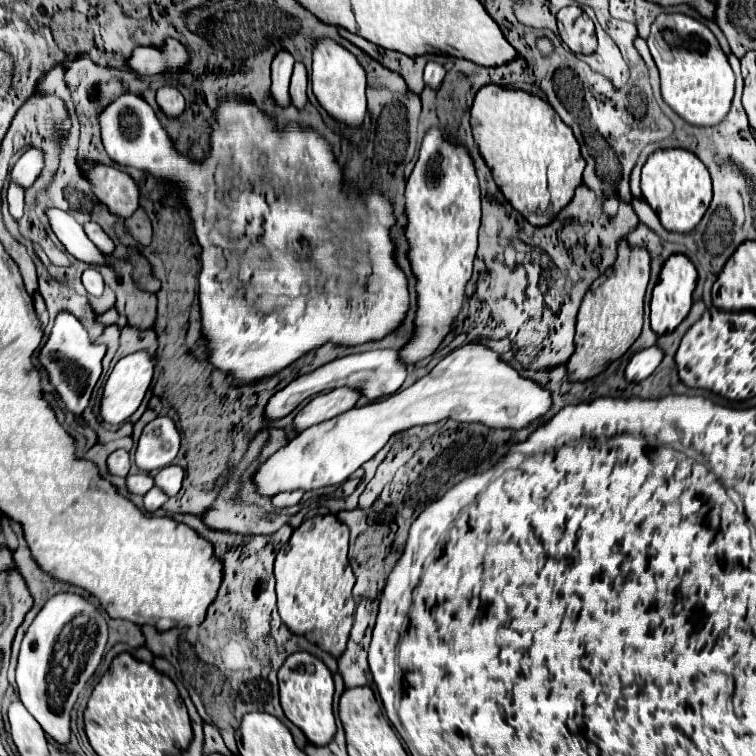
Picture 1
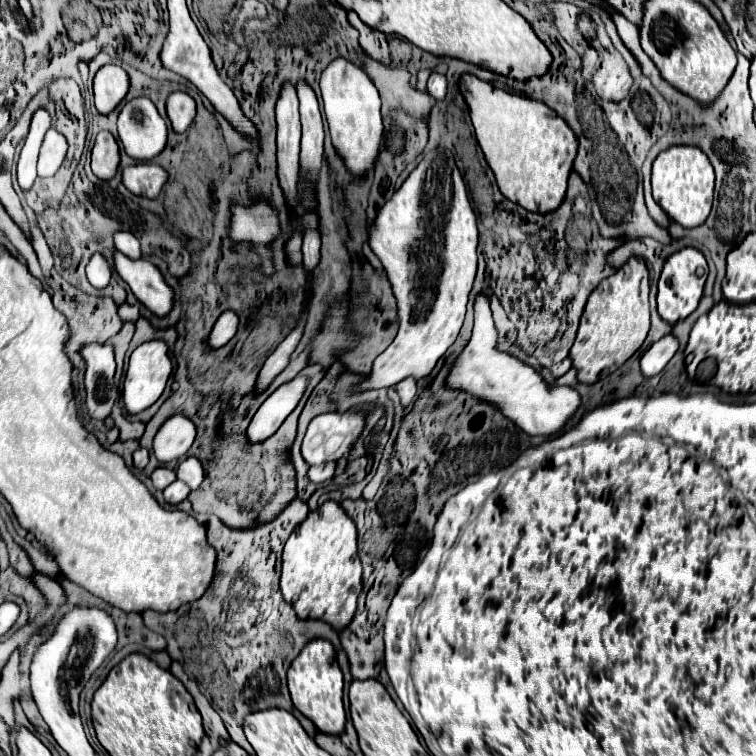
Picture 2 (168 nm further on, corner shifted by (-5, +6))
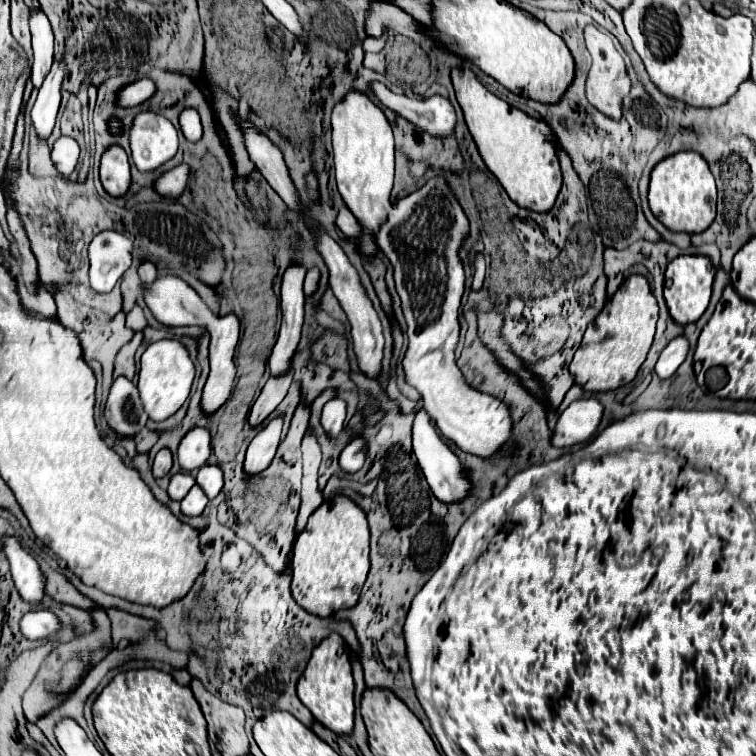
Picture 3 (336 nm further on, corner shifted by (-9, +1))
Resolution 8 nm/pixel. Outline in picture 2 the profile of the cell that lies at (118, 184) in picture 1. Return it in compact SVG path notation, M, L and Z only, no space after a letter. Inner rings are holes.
M135 164L123 170L123 184L137 196L157 198L167 176L167 170L157 164Z

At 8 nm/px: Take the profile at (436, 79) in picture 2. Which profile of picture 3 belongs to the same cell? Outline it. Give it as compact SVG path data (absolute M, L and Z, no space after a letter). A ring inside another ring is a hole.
M373 83L375 95L381 99L383 107L393 109L405 119L413 121L431 135L449 135L455 127L455 109L451 101L443 95L433 95L421 105L415 105L415 97L395 95L383 83Z

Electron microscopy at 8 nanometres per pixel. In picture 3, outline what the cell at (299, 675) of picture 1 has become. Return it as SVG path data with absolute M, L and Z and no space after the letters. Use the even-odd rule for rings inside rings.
M329 635L323 639L315 649L313 655L307 663L307 669L297 681L297 695L301 703L313 713L313 717L331 729L337 735L347 735L353 731L353 713L355 713L355 703L353 703L353 675L351 675L351 665L349 665L349 655L343 651L339 655L339 635Z

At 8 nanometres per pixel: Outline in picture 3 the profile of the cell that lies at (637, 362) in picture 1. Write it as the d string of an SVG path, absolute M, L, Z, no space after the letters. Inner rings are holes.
M677 337L673 339L659 355L657 363L655 363L655 373L659 375L659 379L669 379L679 365L685 361L685 355L689 351L689 343L685 337Z

